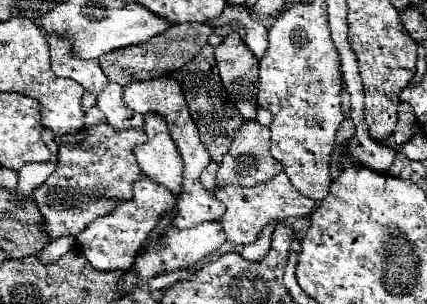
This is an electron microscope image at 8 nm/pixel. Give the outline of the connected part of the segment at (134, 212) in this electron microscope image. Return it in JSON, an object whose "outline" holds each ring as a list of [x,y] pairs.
{"outline":[[[142,176],[134,186],[134,198],[120,202],[110,216],[98,218],[88,228],[84,228],[76,236],[76,242],[96,270],[128,270],[140,244],[152,232],[156,222],[160,222],[160,214],[172,210],[172,206],[176,206],[176,198],[172,198],[172,194],[164,186]]]}

